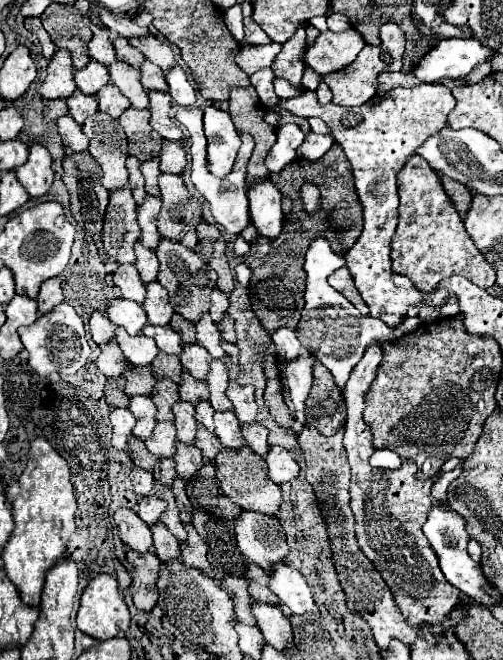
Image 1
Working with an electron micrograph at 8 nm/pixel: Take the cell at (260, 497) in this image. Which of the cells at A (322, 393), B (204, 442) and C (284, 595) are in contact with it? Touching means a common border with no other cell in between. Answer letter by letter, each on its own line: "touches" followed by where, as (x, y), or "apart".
A: apart
B: touches (218, 453)
C: apart

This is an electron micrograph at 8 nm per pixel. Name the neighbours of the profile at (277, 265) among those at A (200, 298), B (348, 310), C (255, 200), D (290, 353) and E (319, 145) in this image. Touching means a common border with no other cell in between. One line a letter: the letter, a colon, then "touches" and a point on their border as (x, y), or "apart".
A: apart
B: touches (306, 271)
C: touches (278, 233)
D: touches (280, 328)
E: touches (317, 158)

